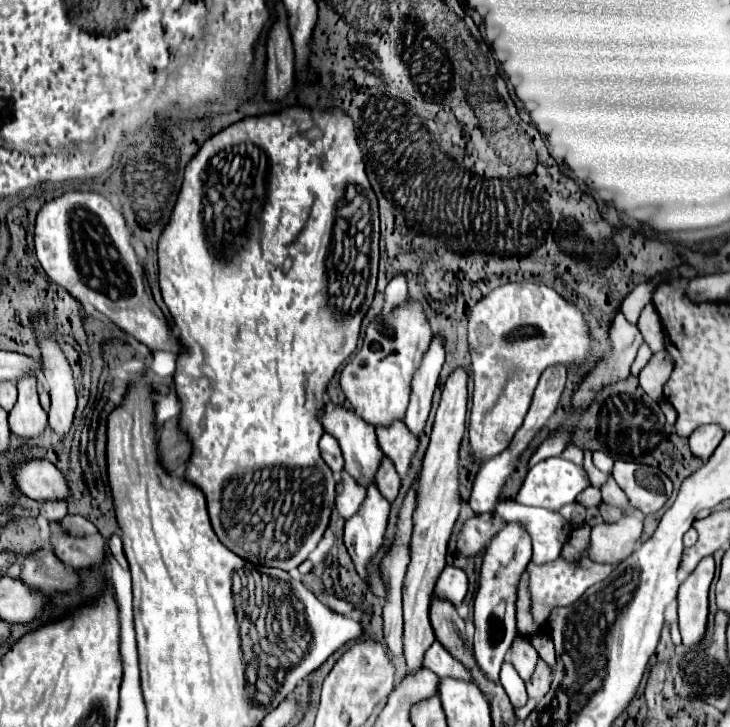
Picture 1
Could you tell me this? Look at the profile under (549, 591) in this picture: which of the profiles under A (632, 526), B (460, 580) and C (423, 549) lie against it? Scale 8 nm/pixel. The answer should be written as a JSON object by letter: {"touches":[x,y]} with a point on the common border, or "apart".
{"A":{"touches":[597,562]},"B":"apart","C":"apart"}

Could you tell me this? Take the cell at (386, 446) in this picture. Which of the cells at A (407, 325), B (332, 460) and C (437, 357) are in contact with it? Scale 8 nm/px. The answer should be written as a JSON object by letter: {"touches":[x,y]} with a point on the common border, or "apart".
{"A":{"touches":[390,423]},"B":"apart","C":{"touches":[409,429]}}

